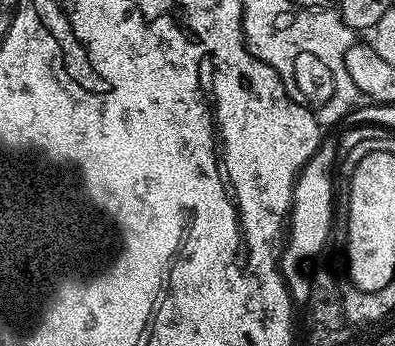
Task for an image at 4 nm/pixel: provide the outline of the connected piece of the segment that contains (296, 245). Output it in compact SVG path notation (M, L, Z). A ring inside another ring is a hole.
M330 134L323 135L318 143L318 150L303 165L302 173L294 185L291 202L291 217L288 222L286 247L279 265L279 273L289 288L291 301L295 305L307 305L313 293L313 281L302 268L303 264L316 257L328 244L328 236L333 222L335 207L334 177L340 156L338 140Z

